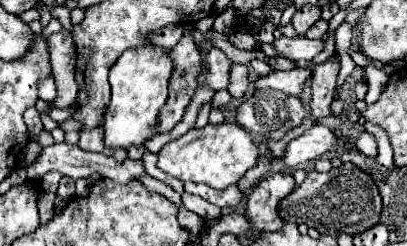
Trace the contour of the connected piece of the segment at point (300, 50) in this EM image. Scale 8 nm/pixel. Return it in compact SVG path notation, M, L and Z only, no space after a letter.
M280 37L274 41L274 49L292 59L292 61L310 61L324 49L324 39L306 39L306 37Z

